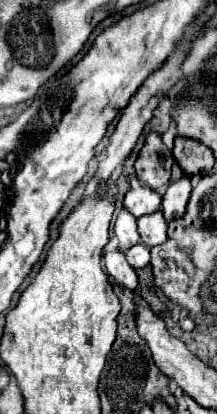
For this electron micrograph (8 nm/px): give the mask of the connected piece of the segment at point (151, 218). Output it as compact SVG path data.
M158 210L156 214L148 214L144 218L138 220L138 232L140 232L140 240L146 244L146 246L156 246L156 244L162 244L166 242L166 220L162 216L162 212Z

